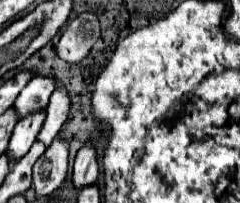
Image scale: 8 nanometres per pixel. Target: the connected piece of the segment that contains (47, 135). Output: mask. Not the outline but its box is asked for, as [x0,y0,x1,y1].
[37,87,71,145]

